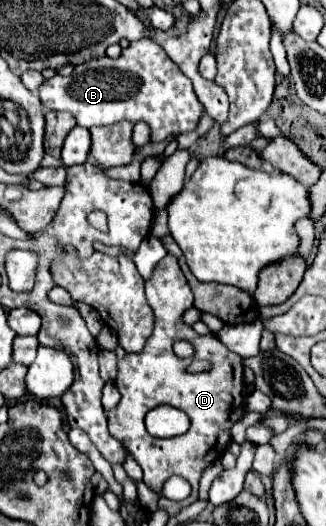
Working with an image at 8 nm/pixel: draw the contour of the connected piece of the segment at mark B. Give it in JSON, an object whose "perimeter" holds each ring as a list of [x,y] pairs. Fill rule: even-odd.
{"perimeter":[[[150,37],[132,41],[126,49],[122,49],[122,55],[118,59],[100,57],[100,59],[92,59],[92,61],[76,65],[74,73],[68,77],[54,75],[46,79],[38,91],[40,91],[40,101],[46,109],[68,111],[78,119],[78,125],[86,129],[94,125],[114,125],[120,121],[130,121],[130,123],[144,121],[150,127],[150,143],[160,143],[160,141],[166,141],[168,137],[194,131],[198,127],[200,117],[204,115],[204,107],[198,101],[190,79],[182,75],[182,71],[172,63],[172,59],[168,59],[164,49],[160,49],[160,45]]]}

